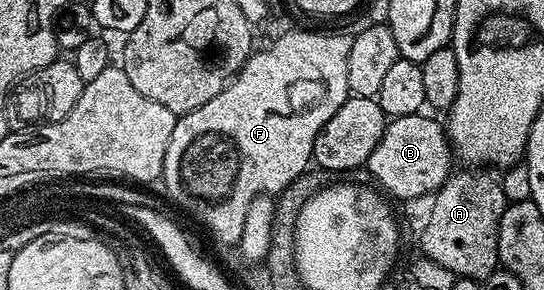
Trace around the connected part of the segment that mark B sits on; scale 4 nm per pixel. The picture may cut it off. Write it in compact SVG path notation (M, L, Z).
M419 112L392 118L383 131L383 139L379 139L375 151L371 151L367 172L390 198L399 197L405 202L413 197L435 194L451 176L455 154L446 126L442 122L440 125L433 117L425 116L424 112Z

